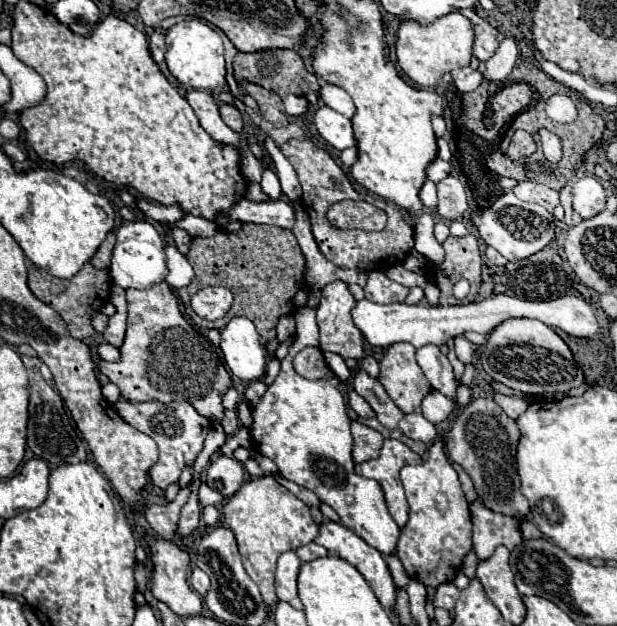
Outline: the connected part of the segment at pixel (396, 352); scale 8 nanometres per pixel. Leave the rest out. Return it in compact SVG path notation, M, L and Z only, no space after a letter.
M394 343L384 351L384 359L380 361L378 381L402 413L420 413L422 399L432 391L414 353L416 349L410 343Z

